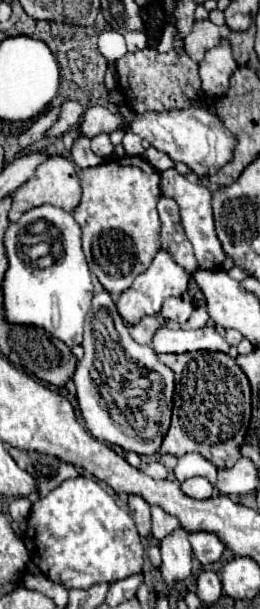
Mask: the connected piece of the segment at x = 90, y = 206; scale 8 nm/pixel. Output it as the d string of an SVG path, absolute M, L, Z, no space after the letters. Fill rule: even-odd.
M121 157L87 171L79 171L79 179L83 199L75 207L73 215L83 231L83 253L93 277L97 277L105 291L109 291L117 301L161 249L161 221L157 213L161 175L141 157Z

